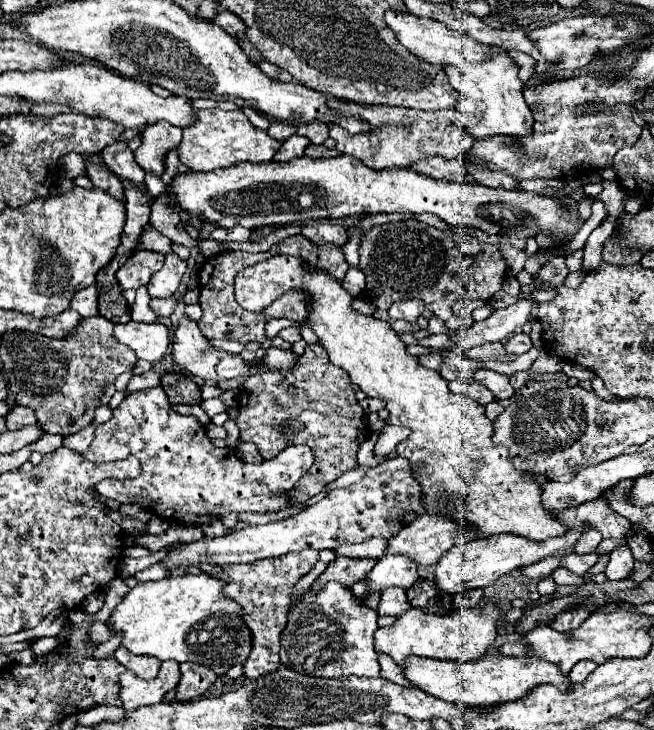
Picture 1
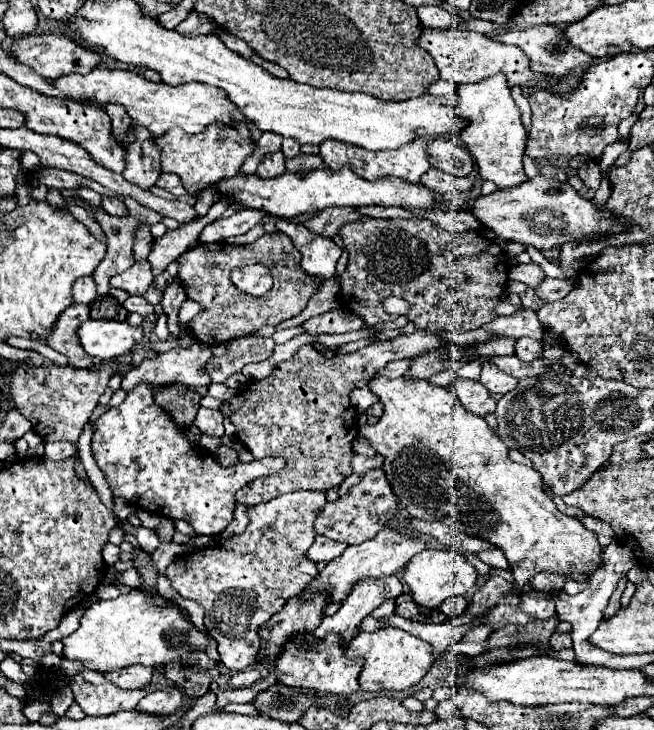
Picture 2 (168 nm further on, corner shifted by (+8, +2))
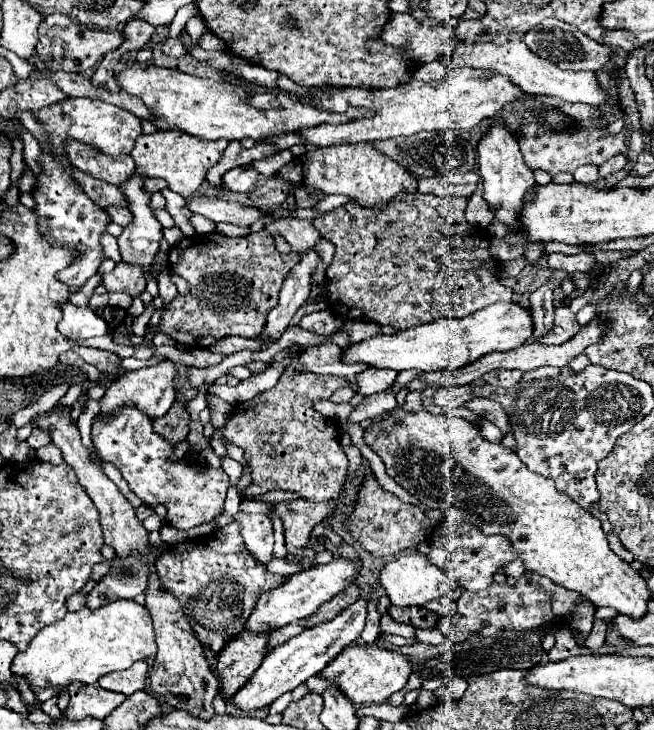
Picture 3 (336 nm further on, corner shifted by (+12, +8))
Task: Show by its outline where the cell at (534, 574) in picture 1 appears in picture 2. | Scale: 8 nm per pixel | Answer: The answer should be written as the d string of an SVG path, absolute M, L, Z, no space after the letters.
M494 548L494 550L486 550L486 552L480 552L478 558L494 568L510 568L508 566L508 560L504 558L504 552L500 548Z

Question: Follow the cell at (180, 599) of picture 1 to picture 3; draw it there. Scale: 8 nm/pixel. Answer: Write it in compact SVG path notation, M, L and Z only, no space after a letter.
M116 600L98 610L82 608L68 612L56 624L42 628L24 652L12 660L12 674L28 682L30 690L36 688L68 688L72 682L94 684L100 676L126 670L136 660L146 660L156 654L154 626L146 606L134 600Z

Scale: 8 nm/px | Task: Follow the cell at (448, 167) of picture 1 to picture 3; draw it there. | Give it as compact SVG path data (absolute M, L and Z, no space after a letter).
M476 172L466 174L452 174L452 176L432 176L418 180L418 192L422 194L436 194L436 196L462 196L468 198L474 194L480 178Z

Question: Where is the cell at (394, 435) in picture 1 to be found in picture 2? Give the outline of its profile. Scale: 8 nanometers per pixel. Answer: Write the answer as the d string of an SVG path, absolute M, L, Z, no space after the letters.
M300 490L300 492L290 492L282 494L280 498L274 498L266 504L256 504L250 506L248 516L250 524L244 534L234 536L224 542L214 542L202 550L192 550L186 552L180 560L172 562L166 568L166 576L172 580L174 590L182 598L196 600L206 608L204 616L204 628L208 634L216 640L218 652L222 658L222 664L228 670L246 670L256 664L256 654L260 650L260 626L268 622L272 614L276 614L284 602L290 596L296 596L304 590L304 586L316 578L318 570L316 564L306 556L308 548L314 542L314 530L312 522L316 518L316 512L326 504L326 492L324 490Z

